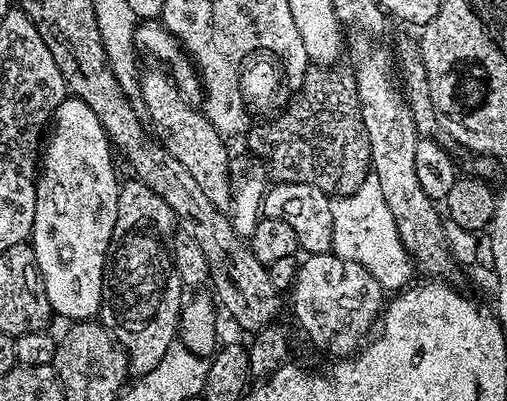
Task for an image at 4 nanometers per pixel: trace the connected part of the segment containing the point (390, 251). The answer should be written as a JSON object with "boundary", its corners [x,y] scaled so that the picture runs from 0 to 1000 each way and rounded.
{"boundary":[[[726,436],[714,464],[698,474],[698,484],[657,496],[655,531],[659,534],[655,628],[661,638],[690,653],[706,653],[706,663],[730,673],[730,683],[738,683],[738,693],[761,723],[795,721],[815,696],[813,641],[797,618],[793,594],[785,584],[785,564],[777,564],[777,534],[769,534],[769,514],[761,514],[761,494],[753,494],[753,471],[746,464],[742,439]]]}

